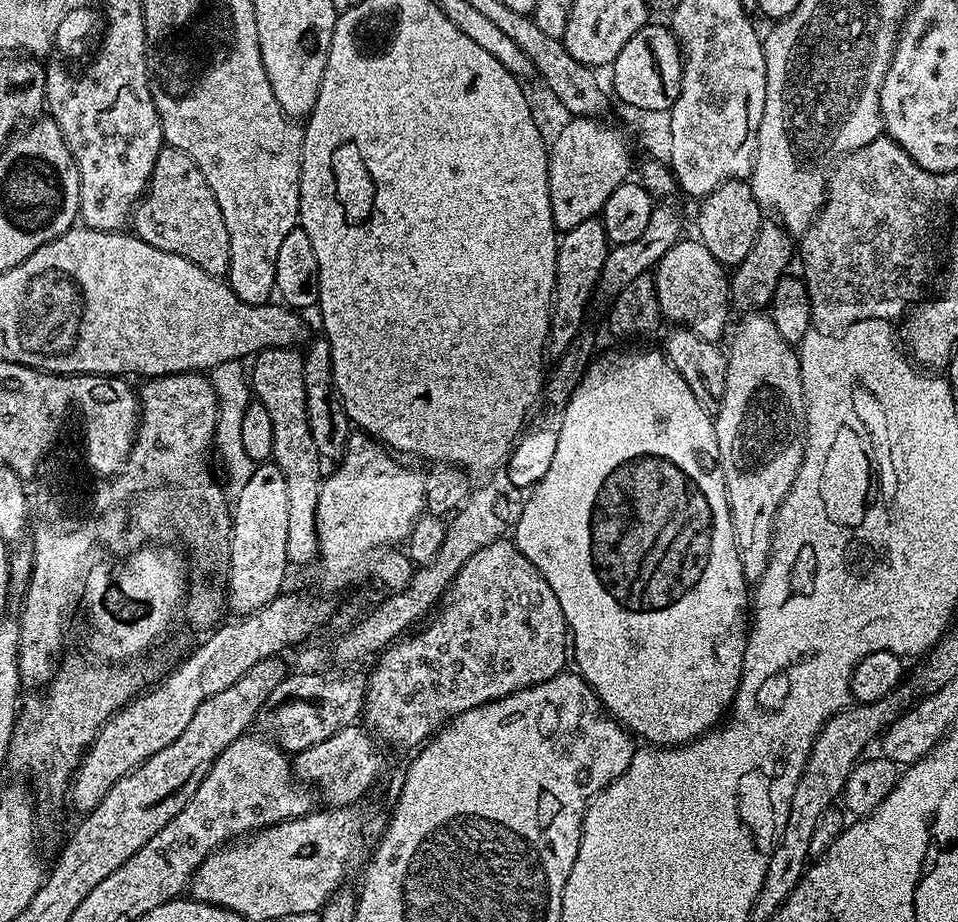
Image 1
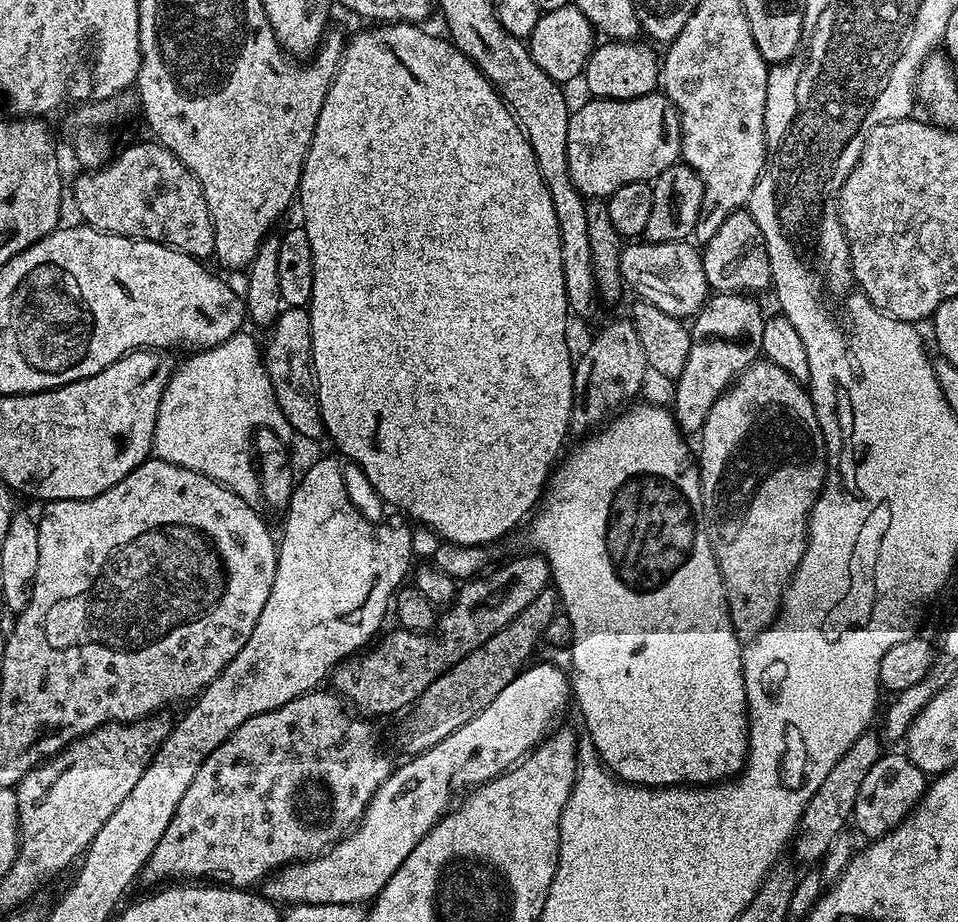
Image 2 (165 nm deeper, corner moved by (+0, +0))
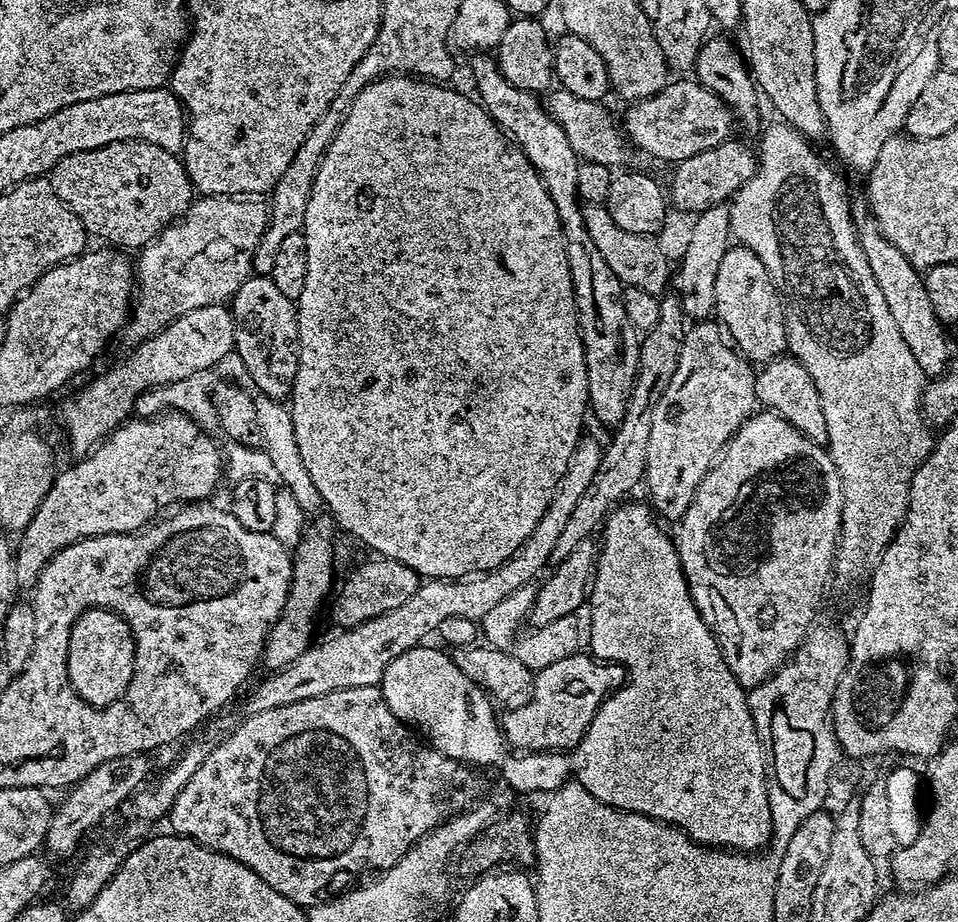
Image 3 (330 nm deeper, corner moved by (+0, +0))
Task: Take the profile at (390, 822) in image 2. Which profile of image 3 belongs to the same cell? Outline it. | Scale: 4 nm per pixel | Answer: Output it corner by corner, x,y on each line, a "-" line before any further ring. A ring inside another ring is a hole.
577,650
572,656
553,662
537,671
530,685
530,697
525,704
517,703
498,723
504,739
513,749
524,752
558,752
575,749
590,726
600,703
610,690
625,683
626,673
621,664
601,662
591,654

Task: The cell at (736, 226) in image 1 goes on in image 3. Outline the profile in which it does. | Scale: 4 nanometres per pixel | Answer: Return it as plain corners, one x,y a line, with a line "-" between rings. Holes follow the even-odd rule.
729,246
726,254
722,254
722,262
718,265
718,274
714,281
714,316
722,325
727,339
735,345
740,355
749,361
767,362
775,356
785,355
788,331
784,325
784,307
766,266
762,266
762,258
758,258
754,250
743,246

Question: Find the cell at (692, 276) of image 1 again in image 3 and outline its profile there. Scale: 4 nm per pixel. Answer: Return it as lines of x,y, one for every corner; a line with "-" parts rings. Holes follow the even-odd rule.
584,204
584,225
586,230
590,230
590,238
594,242
594,246
598,246
602,258
606,258
606,266
610,266
610,270
614,270
614,274
620,280
621,285
630,288
641,288
653,294
660,294
665,291
664,287
669,287
670,272
668,276
668,260
664,257
664,252
655,244
652,236
643,236
642,234
630,234
630,230
622,230
622,226
618,226
618,222
614,222
614,218
610,218
607,207
604,204

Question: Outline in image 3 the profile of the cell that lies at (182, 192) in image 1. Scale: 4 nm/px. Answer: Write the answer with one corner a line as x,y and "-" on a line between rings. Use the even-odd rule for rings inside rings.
141,140
70,154
54,165
50,179
58,198
72,207
85,229
120,250
144,248
162,229
183,216
194,199
183,159

